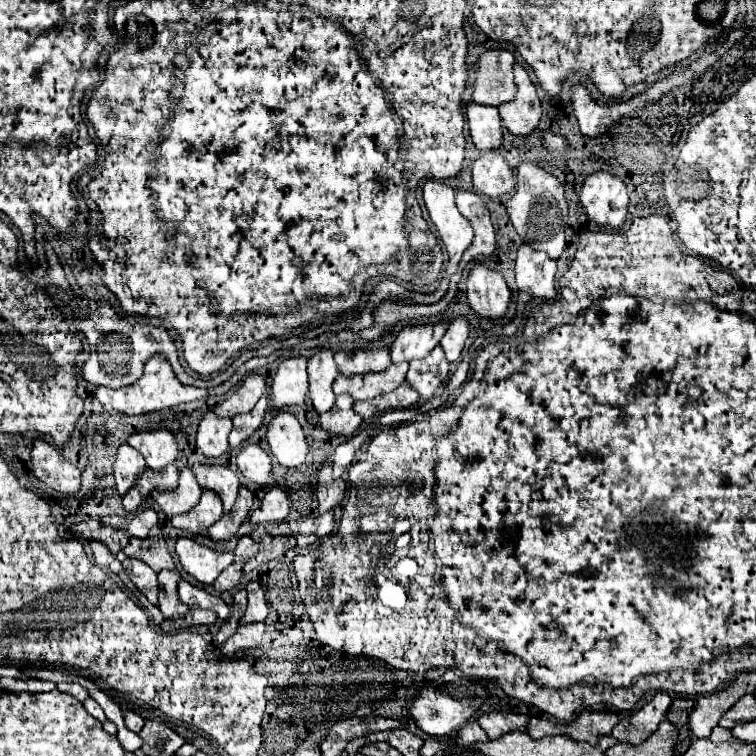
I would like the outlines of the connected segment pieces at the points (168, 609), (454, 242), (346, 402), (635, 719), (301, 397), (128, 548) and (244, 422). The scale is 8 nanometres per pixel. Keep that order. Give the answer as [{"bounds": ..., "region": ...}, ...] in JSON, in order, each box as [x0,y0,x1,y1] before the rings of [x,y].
[{"bounds":[159,571,189,619],"region":[[[163,571],[159,573],[159,609],[165,619],[177,619],[183,617],[189,609],[179,601],[177,595],[177,571]]]},{"bounds":[423,179,473,279],"region":[[[433,179],[427,181],[423,185],[423,199],[431,215],[431,221],[449,255],[447,269],[445,269],[445,279],[449,279],[455,273],[455,267],[463,251],[473,241],[473,229],[471,229],[471,223],[455,207],[455,201],[453,201],[455,189],[449,183],[433,181]]]},{"bounds":[319,393,363,435],"region":[[[347,393],[337,395],[335,405],[327,413],[319,415],[319,425],[325,431],[331,431],[335,435],[351,435],[351,433],[355,433],[363,419],[355,413],[353,403],[355,401],[351,401],[351,397],[347,397]]]},{"bounds":[611,693,671,745],"region":[[[657,693],[651,699],[651,703],[647,703],[645,707],[641,707],[637,713],[631,713],[631,715],[619,719],[619,723],[613,727],[611,737],[617,743],[639,745],[665,719],[665,711],[667,711],[669,703],[671,703],[671,697],[667,693]]]},{"bounds":[271,357,307,407],"region":[[[291,357],[281,361],[273,385],[271,385],[271,397],[275,407],[287,407],[287,405],[297,405],[305,401],[307,395],[307,359],[305,357]]]},{"bounds":[123,525,175,571],"region":[[[155,525],[151,529],[151,533],[147,535],[147,539],[139,539],[139,537],[129,537],[129,543],[123,547],[123,553],[127,557],[135,557],[145,561],[153,571],[161,571],[161,569],[175,569],[173,557],[167,549],[163,531],[159,525]]]},{"bounds":[229,395,267,447],"region":[[[263,395],[249,413],[235,415],[233,417],[233,431],[229,433],[229,445],[231,447],[243,445],[247,441],[247,437],[253,435],[263,425],[265,411],[267,411],[267,395]]]}]

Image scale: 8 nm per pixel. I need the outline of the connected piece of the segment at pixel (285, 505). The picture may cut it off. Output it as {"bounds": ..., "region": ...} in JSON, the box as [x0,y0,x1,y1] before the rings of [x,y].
{"bounds":[250,483,290,525],"region":[[[275,483],[272,487],[264,489],[260,506],[255,509],[250,517],[253,525],[281,524],[290,512],[290,500],[283,487]]]}

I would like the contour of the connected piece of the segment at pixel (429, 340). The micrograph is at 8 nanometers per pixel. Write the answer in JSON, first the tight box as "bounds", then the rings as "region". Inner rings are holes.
{"bounds":[391,327,447,361],"region":[[[405,327],[391,345],[391,361],[411,361],[421,359],[431,353],[431,349],[441,341],[447,327]]]}

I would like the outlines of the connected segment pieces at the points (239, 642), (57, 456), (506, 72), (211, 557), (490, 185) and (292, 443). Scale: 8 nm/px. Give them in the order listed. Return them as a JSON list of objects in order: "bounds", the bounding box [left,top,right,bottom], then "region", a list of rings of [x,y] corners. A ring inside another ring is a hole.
[{"bounds":[221,623,265,655],"region":[[[249,623],[249,625],[239,625],[237,631],[221,645],[221,651],[225,655],[231,655],[235,651],[251,649],[261,643],[261,635],[265,631],[265,623]]]},{"bounds":[31,439,81,493],"region":[[[35,439],[31,447],[33,473],[47,487],[61,493],[77,493],[81,487],[81,471],[69,463],[61,451],[43,439]]]},{"bounds":[473,49,515,107],"region":[[[505,49],[483,51],[473,67],[473,101],[499,107],[515,95],[511,67],[515,55]]]},{"bounds":[175,537,235,585],"region":[[[177,537],[175,551],[183,569],[201,585],[211,585],[217,579],[217,575],[233,563],[235,557],[231,551],[209,549],[193,537]]]},{"bounds":[473,149,515,199],"region":[[[491,149],[481,153],[473,163],[473,187],[477,193],[491,199],[501,199],[515,189],[515,175],[509,169],[503,153]]]},{"bounds":[267,409,309,467],"region":[[[279,409],[267,425],[267,443],[283,467],[299,467],[309,451],[305,433],[291,409]]]}]

